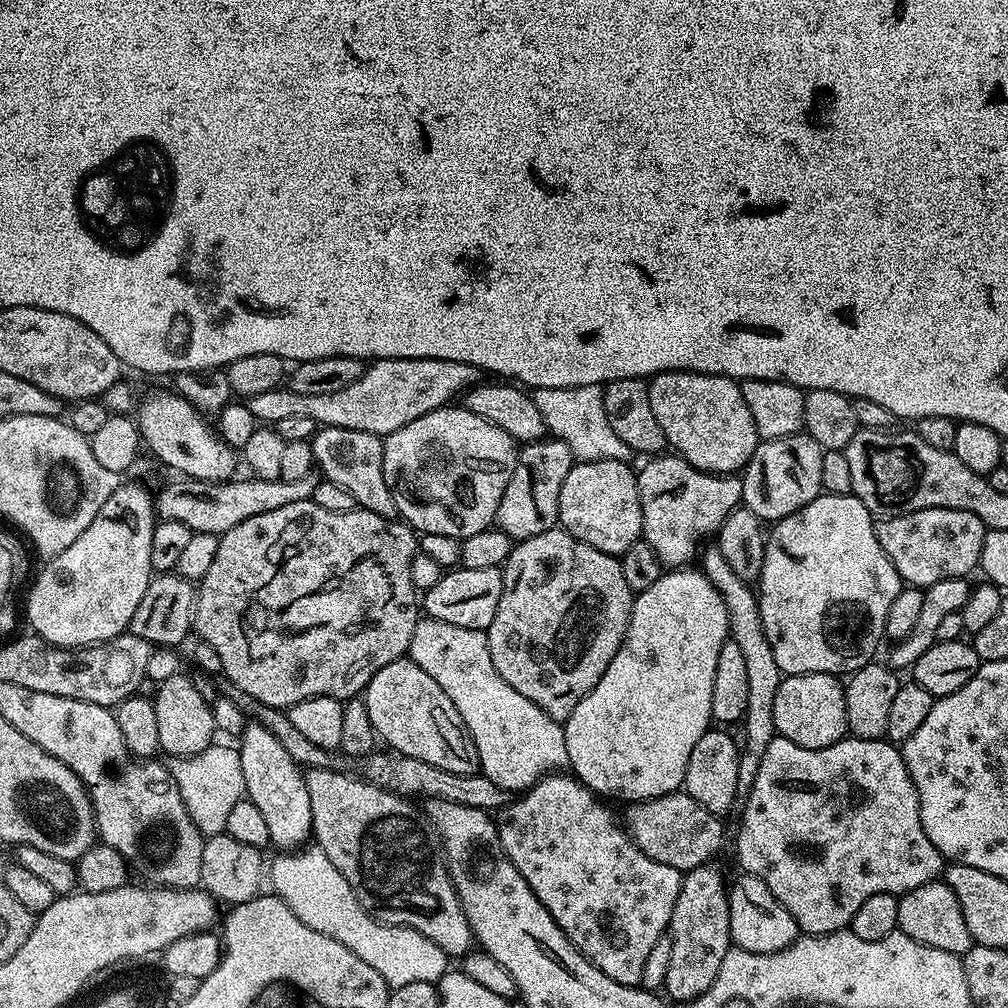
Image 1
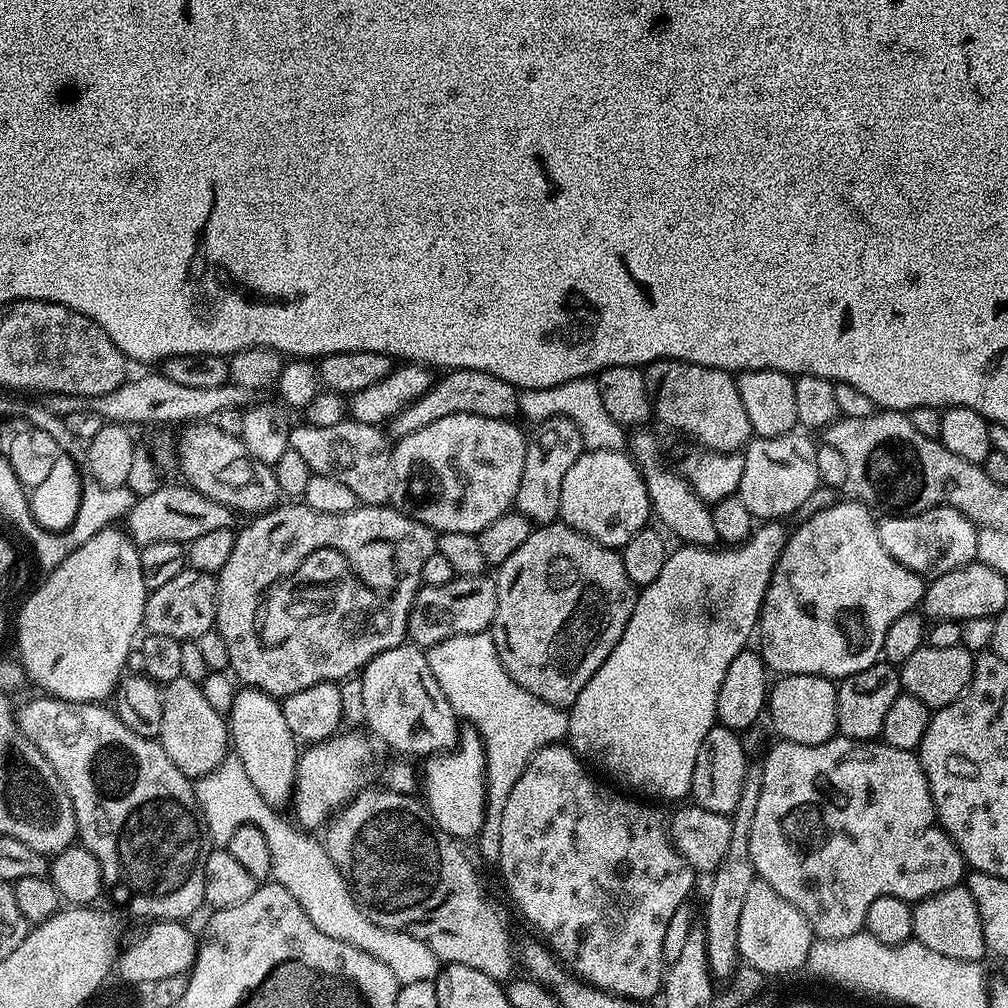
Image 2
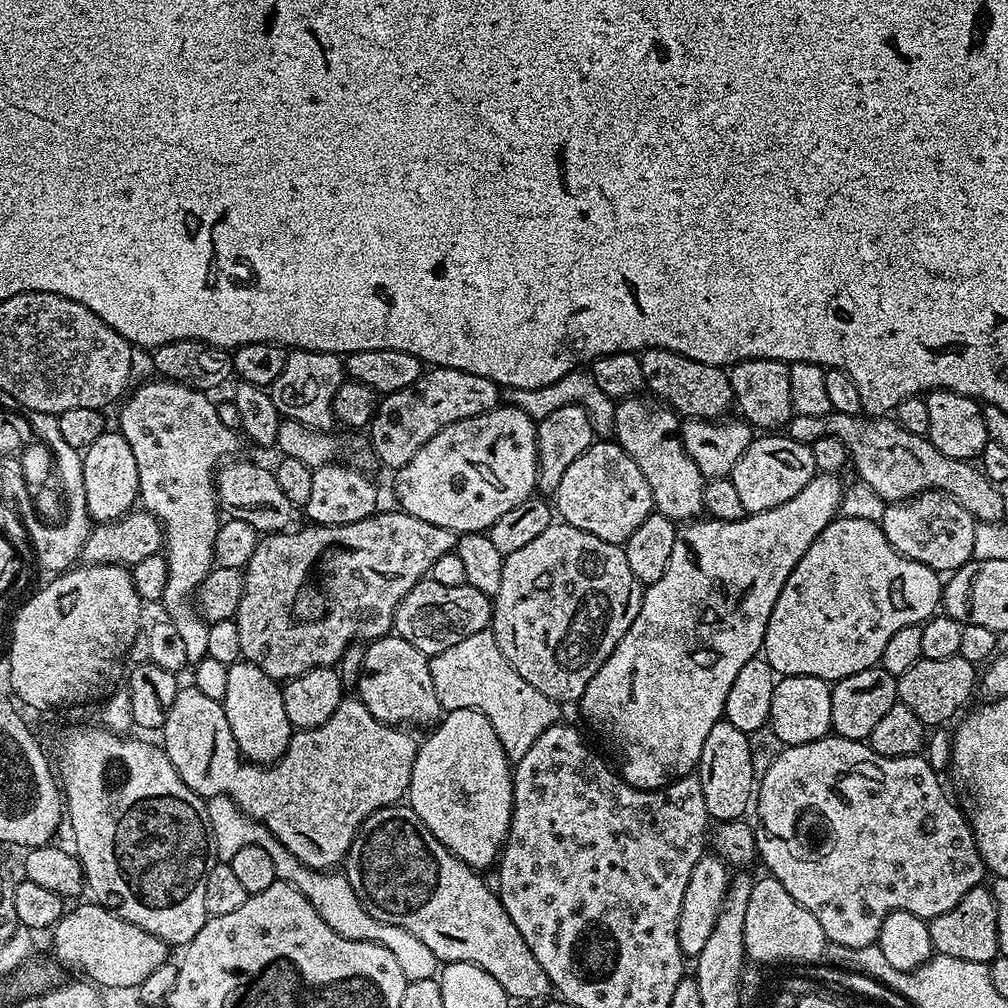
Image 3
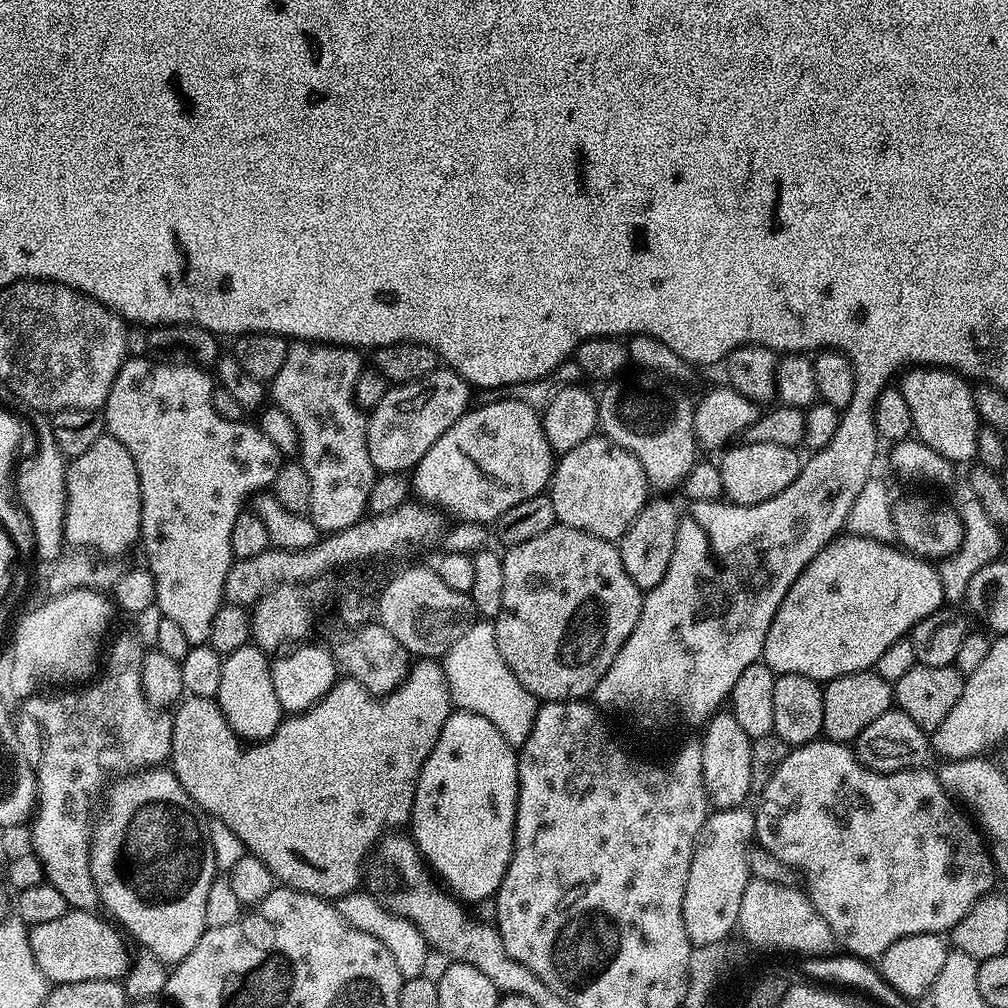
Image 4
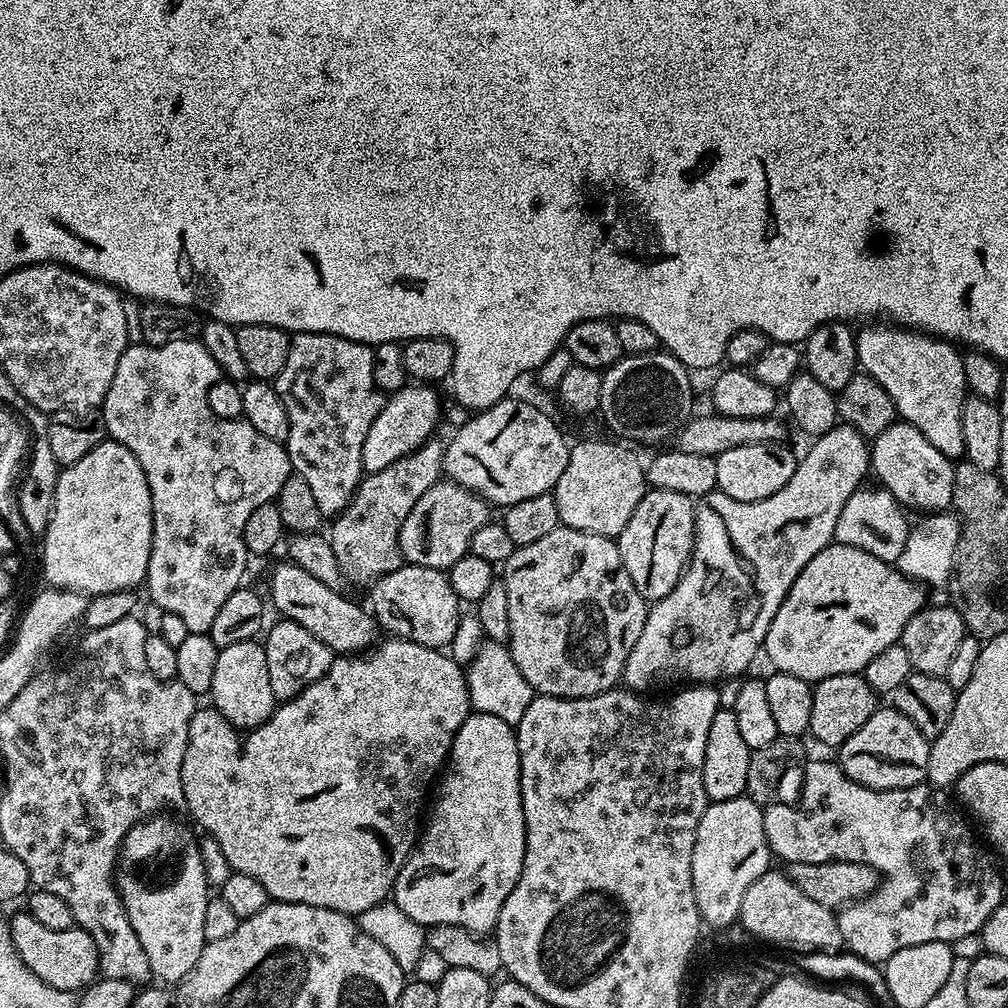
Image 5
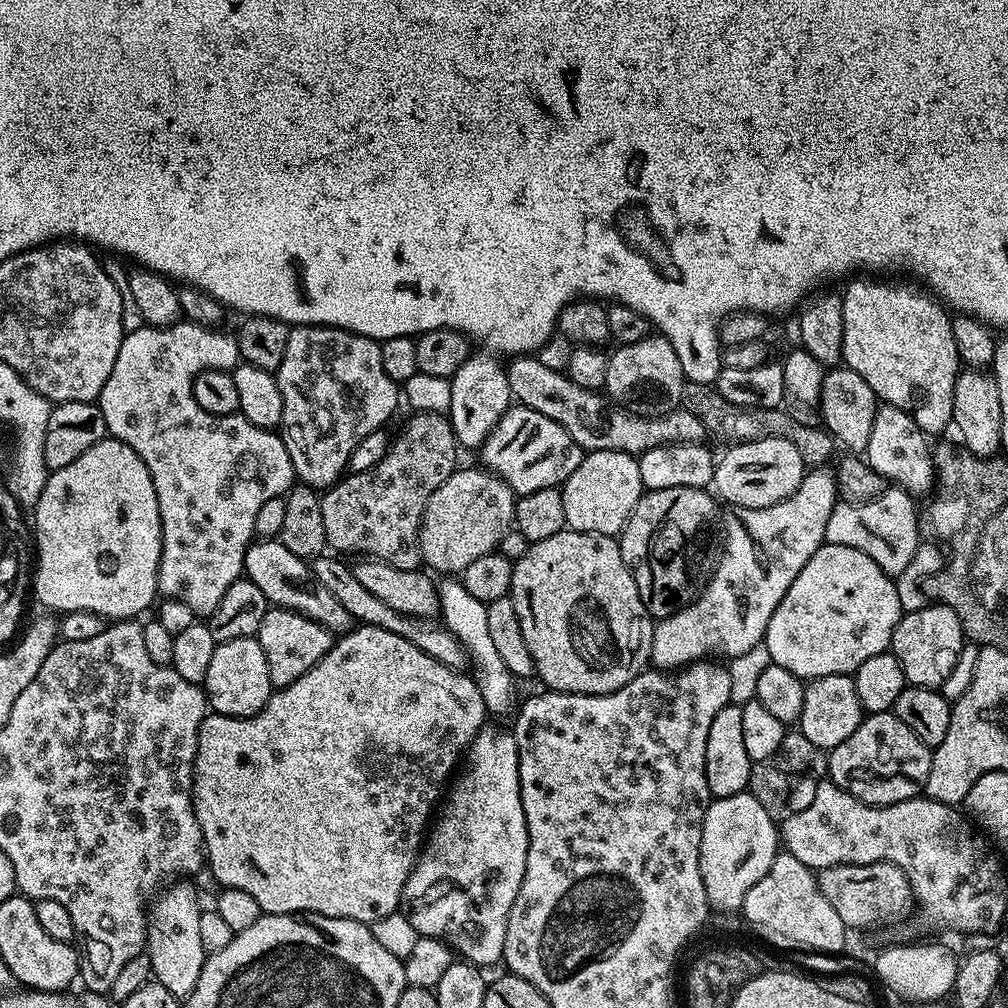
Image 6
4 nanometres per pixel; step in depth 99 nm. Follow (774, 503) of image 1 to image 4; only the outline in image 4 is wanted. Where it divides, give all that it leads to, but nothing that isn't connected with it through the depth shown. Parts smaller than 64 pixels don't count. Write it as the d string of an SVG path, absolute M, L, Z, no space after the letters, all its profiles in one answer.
M740 442L729 447L721 455L725 456L718 460L724 496L734 504L757 504L774 498L774 494L782 494L782 490L786 490L786 486L798 478L802 467L800 454L797 449L773 444Z

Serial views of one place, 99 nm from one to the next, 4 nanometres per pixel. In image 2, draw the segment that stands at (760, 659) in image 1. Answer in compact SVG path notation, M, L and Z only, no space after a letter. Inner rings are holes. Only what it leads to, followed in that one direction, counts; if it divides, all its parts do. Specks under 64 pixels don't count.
M636 430L630 436L630 455L636 461L640 472L644 475L648 497L652 503L652 512L661 520L669 533L674 535L688 546L698 548L710 548L717 543L718 537L714 530L714 518L711 507L700 497L700 495L685 482L679 471L667 468L660 461L660 444L656 436L648 430ZM752 762L748 765L748 773L742 782L742 795L738 798L738 806L732 813L732 837L730 847L726 850L726 858L711 873L712 885L708 888L708 901L704 904L704 921L702 927L706 938L706 954L708 965L712 971L713 981L731 981L741 963L738 950L738 921L742 918L742 905L746 903L746 894L750 886L758 879L754 870L754 861L750 858L750 826L754 826L754 813L758 810L758 797L762 794L763 763Z

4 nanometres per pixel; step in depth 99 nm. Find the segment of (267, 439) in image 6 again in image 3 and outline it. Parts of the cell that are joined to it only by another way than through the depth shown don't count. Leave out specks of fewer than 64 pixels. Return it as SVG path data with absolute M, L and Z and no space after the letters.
M152 378L149 384L134 388L119 405L118 430L126 438L126 442L130 442L130 450L134 450L134 462L138 462L139 503L143 511L160 521L164 530L162 554L168 560L168 577L162 607L168 611L165 612L167 619L171 620L183 639L189 665L194 666L208 655L206 646L210 642L209 623L188 602L191 598L193 601L199 593L201 582L214 567L214 540L222 523L222 512L217 501L216 475L222 462L237 455L235 452L240 448L241 437L237 429L225 426L222 418L218 418L216 404L208 397L211 395L207 391L187 388L185 384L176 384L163 378Z

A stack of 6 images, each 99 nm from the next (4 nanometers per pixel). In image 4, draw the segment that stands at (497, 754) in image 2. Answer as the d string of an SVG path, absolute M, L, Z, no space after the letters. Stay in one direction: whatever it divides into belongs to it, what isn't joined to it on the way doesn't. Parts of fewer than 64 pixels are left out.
M484 618L477 619L470 630L466 630L466 634L462 634L462 638L458 638L458 642L444 653L442 663L448 693L457 709L482 715L498 728L510 745L522 745L526 738L530 738L538 701L530 690L526 690L526 686L522 686L522 682L518 682L518 678L514 678L514 670L506 666L506 658L502 658L498 650L495 623Z

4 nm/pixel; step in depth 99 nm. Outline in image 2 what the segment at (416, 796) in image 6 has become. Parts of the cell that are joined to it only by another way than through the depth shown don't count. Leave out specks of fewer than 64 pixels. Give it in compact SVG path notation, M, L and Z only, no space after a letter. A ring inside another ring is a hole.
M184 676L174 678L174 682L163 685L162 730L158 737L166 758L182 770L189 778L199 778L210 774L230 752L230 724L227 719L202 694L199 684L188 681ZM341 730L328 740L309 743L305 747L308 749L299 753L296 761L296 786L292 790L290 804L296 807L294 820L301 829L323 829L330 817L365 787L364 768L372 764L371 743L373 741L363 731Z

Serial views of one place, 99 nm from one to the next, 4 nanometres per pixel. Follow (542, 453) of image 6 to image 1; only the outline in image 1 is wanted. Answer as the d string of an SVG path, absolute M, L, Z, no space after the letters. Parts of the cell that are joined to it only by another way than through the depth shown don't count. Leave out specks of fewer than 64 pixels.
M445 406L434 410L430 414L422 414L422 418L414 418L414 422L406 422L406 426L402 426L398 430L391 432L389 436L383 437L383 442L384 473L386 474L386 482L390 486L392 497L396 503L397 513L417 533L423 534L429 532L430 534L446 534L447 536L463 538L493 527L496 519L496 511L498 510L498 502L502 502L502 494L506 490L506 482L510 482L510 474L514 474L514 466L516 465L518 455L517 441L513 440L510 434L506 434L506 430L498 430L498 426L486 422L486 418L478 418L478 414L474 414L469 408L463 406Z

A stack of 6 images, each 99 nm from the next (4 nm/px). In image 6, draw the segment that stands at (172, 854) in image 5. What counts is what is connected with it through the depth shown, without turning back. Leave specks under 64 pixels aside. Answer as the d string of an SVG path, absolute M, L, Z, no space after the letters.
M176 882L161 891L150 908L146 954L152 959L155 983L166 986L166 990L177 998L188 996L190 990L198 986L198 974L202 974L204 965L206 953L198 927L202 911L199 898L197 889L191 883Z

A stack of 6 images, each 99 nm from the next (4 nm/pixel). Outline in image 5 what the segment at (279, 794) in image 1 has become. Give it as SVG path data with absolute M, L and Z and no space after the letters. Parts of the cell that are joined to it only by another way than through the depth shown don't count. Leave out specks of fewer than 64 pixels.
M247 640L220 649L218 662L214 666L210 704L237 730L257 728L272 717L272 711L277 708L278 702L274 698L274 690L270 690L270 673L266 671L266 650L263 643Z

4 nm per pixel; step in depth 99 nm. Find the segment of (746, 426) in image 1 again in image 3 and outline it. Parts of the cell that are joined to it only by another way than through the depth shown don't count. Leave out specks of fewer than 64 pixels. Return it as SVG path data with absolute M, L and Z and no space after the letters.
M646 348L639 353L639 358L644 388L681 417L719 421L725 415L723 412L733 407L730 378L721 365L694 362L680 352L665 348Z

